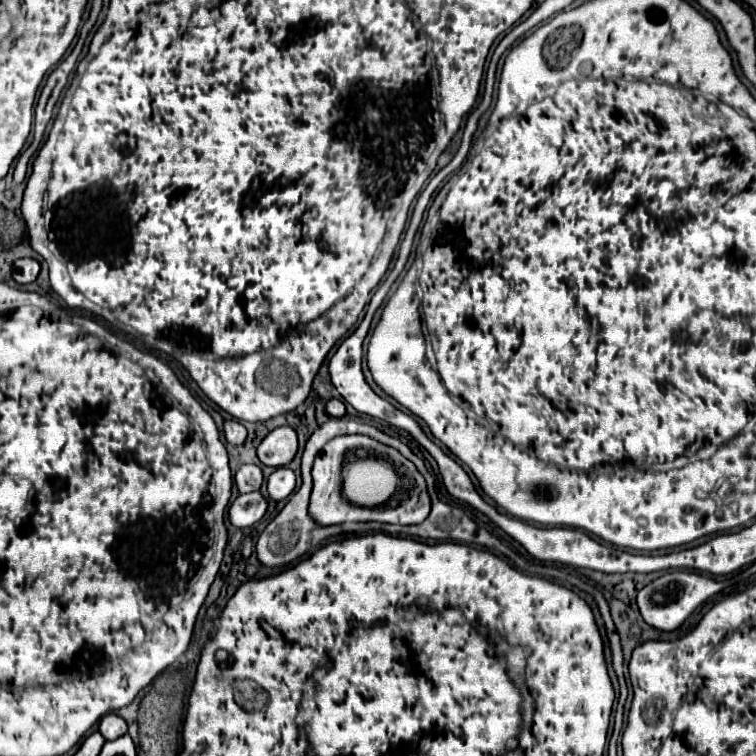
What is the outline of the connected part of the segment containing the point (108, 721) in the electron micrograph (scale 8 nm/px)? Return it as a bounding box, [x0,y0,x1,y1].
[99,713,127,741]

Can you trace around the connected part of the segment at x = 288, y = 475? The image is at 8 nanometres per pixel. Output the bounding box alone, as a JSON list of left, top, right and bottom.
[267,467,295,501]

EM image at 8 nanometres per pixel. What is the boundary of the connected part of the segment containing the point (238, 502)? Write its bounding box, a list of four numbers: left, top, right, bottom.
[229,491,267,527]

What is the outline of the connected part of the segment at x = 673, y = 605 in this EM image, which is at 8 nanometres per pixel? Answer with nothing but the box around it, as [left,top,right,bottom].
[637,571,723,631]

